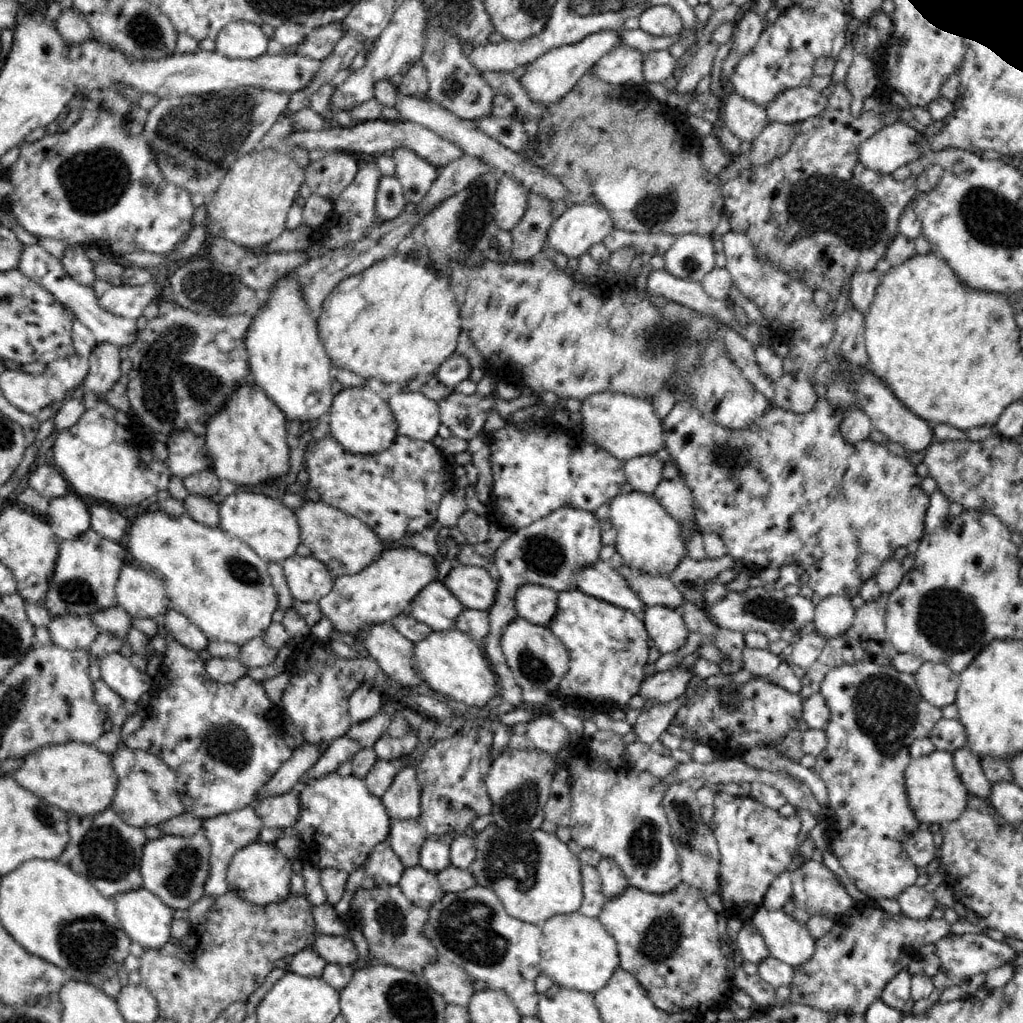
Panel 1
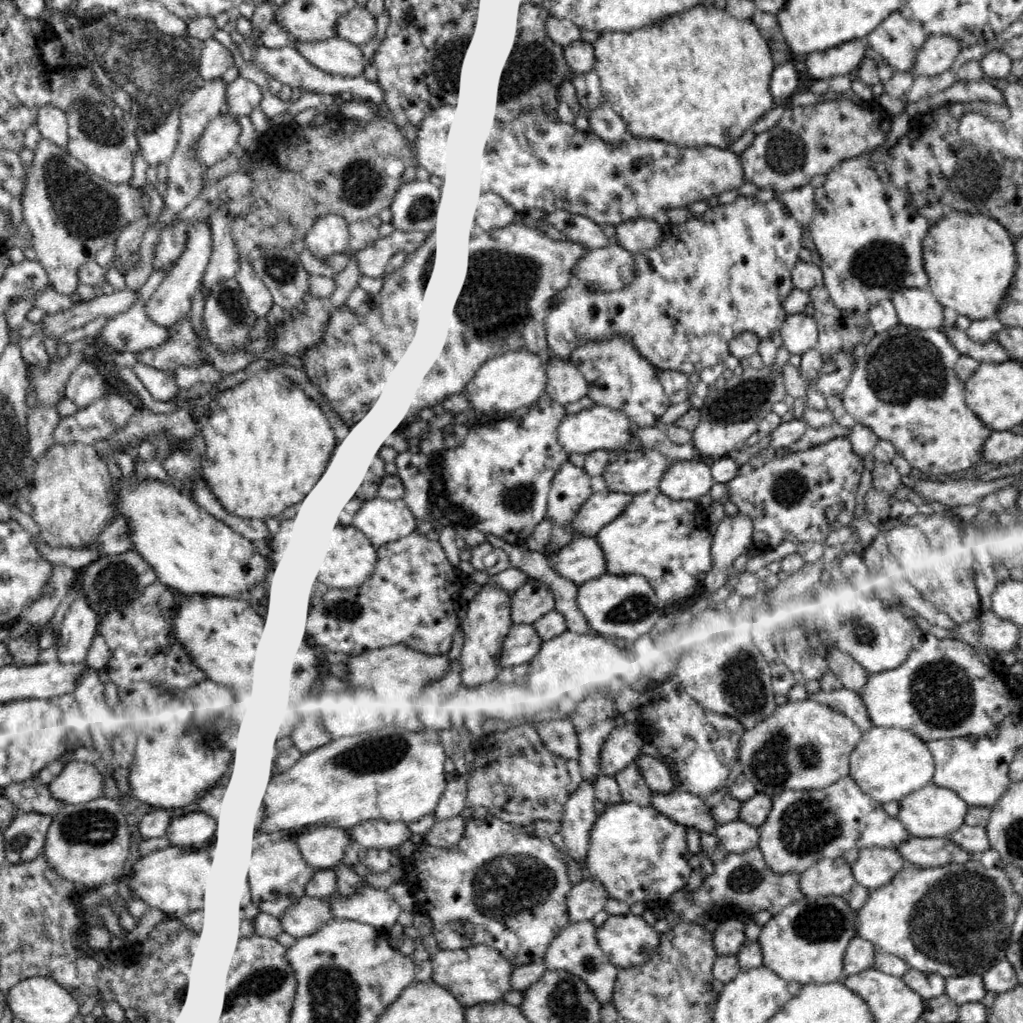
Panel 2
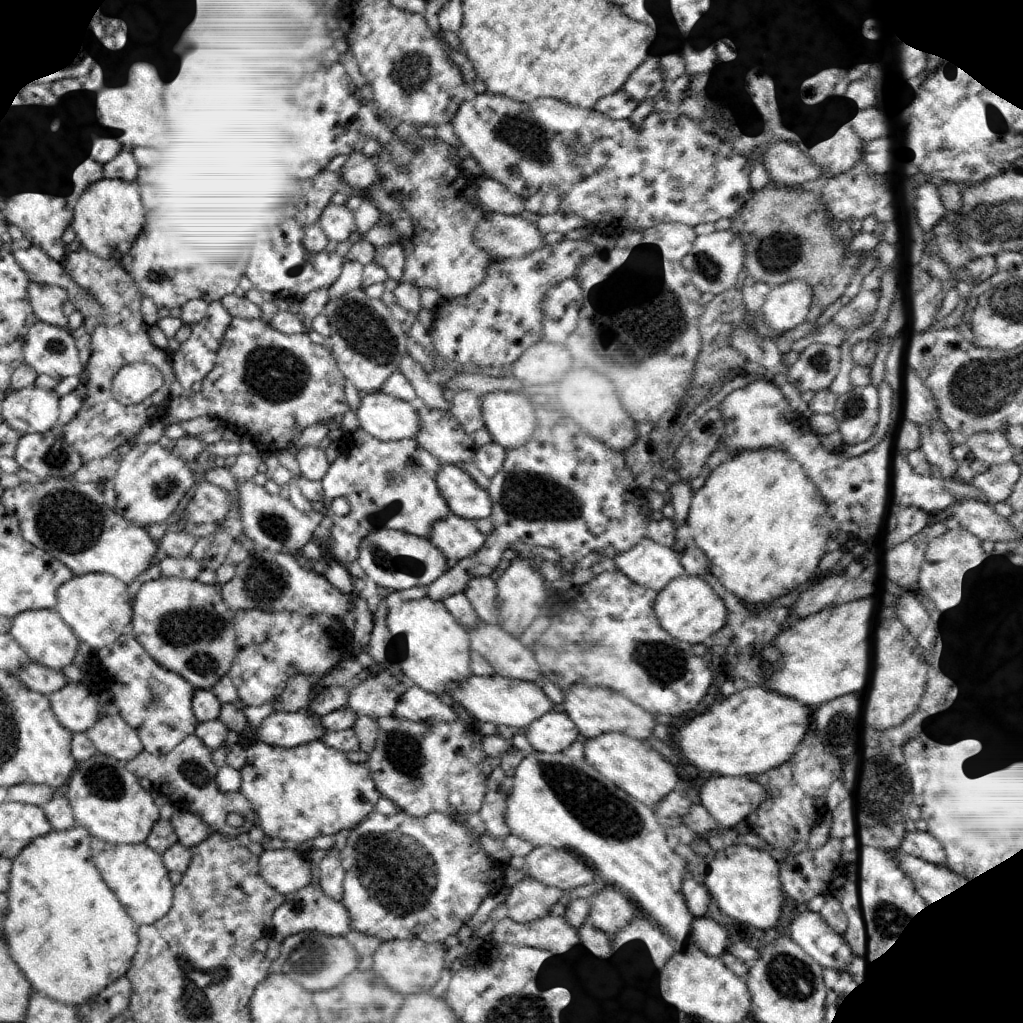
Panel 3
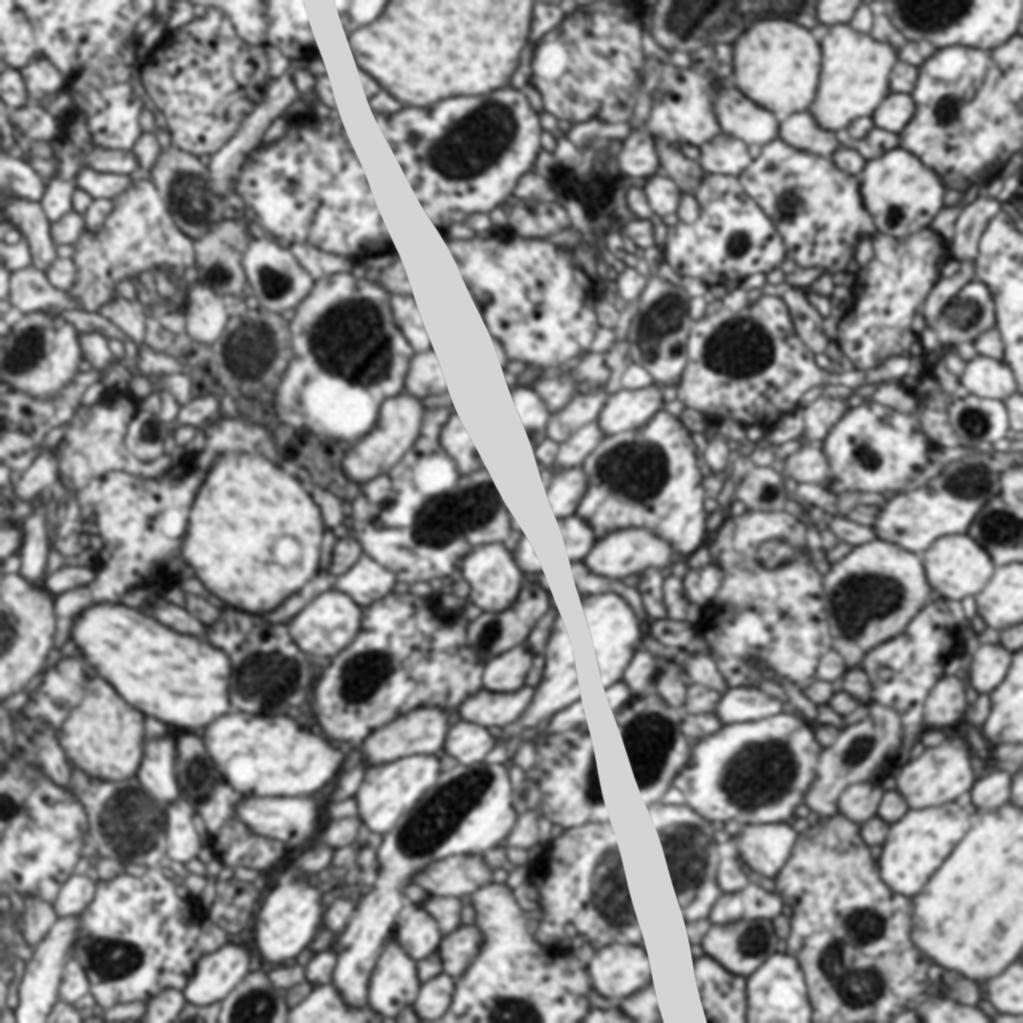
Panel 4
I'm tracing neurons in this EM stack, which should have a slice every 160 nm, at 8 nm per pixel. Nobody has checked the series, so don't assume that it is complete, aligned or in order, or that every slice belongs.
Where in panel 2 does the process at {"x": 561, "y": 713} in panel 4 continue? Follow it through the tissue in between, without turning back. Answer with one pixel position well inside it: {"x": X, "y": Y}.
{"x": 560, "y": 737}

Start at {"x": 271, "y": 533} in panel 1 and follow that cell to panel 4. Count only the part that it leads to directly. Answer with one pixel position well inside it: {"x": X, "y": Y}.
{"x": 387, "y": 792}

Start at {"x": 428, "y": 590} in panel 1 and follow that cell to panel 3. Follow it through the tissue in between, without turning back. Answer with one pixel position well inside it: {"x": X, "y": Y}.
{"x": 513, "y": 660}

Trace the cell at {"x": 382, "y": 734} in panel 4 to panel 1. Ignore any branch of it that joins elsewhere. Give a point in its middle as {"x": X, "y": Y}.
{"x": 342, "y": 543}

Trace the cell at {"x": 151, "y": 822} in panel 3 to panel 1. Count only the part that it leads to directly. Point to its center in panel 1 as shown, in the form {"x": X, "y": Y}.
{"x": 386, "y": 1008}

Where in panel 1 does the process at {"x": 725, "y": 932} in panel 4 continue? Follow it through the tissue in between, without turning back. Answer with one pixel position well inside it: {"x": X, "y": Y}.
{"x": 174, "y": 870}

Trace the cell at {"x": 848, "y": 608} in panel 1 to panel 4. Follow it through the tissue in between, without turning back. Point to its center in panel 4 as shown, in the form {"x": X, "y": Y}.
{"x": 664, "y": 194}

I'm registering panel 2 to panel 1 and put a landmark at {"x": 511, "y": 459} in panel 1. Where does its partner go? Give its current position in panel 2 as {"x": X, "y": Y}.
{"x": 478, "y": 483}

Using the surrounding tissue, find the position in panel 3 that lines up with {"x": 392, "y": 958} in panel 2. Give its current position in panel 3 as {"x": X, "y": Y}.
{"x": 473, "y": 975}

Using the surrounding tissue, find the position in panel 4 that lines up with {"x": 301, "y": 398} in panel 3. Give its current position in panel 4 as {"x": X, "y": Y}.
{"x": 730, "y": 377}

